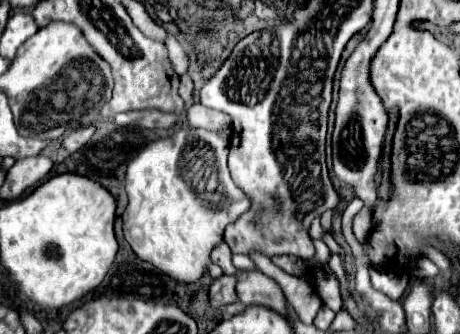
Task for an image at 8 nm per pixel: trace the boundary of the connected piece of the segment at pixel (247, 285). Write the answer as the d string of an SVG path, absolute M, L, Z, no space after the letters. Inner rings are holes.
M236 270L236 292L242 304L262 304L286 316L286 298L280 286L260 270Z

